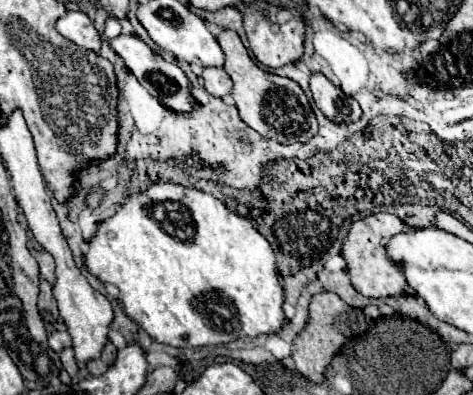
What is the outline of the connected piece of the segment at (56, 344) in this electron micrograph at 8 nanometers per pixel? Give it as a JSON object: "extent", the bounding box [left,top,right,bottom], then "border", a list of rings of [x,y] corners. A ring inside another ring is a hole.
{"extent":[48,332,72,354],"border":[[[52,332],[52,336],[50,336],[48,344],[50,344],[50,348],[52,348],[54,352],[58,352],[58,354],[60,354],[64,348],[72,346],[72,338],[70,338],[70,334],[68,334],[68,332]]]}

